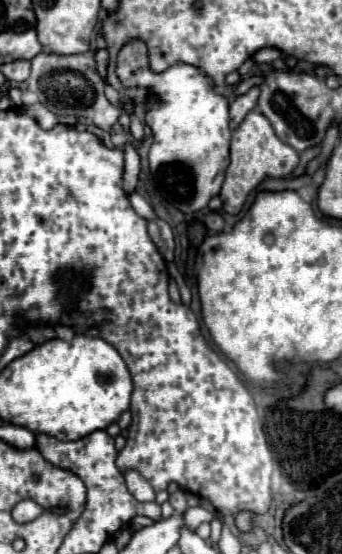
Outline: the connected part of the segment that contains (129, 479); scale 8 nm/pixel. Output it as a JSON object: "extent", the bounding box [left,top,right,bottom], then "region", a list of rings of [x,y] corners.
{"extent":[124,470,156,502],"region":[[[126,470],[124,472],[124,482],[130,490],[130,494],[140,500],[140,502],[154,502],[156,492],[152,490],[152,486],[142,478],[142,474],[138,474],[138,470]]]}

